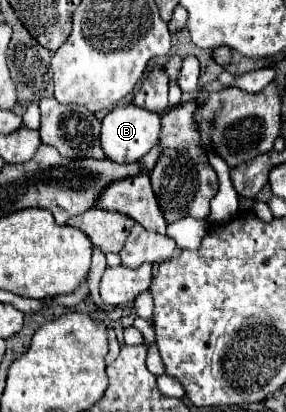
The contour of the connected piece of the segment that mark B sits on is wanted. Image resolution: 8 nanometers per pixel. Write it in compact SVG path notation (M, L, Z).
M126 104L114 108L104 116L102 130L100 130L100 144L108 160L118 164L132 164L138 162L146 152L150 152L158 144L158 130L160 130L158 114L138 108L134 104Z

